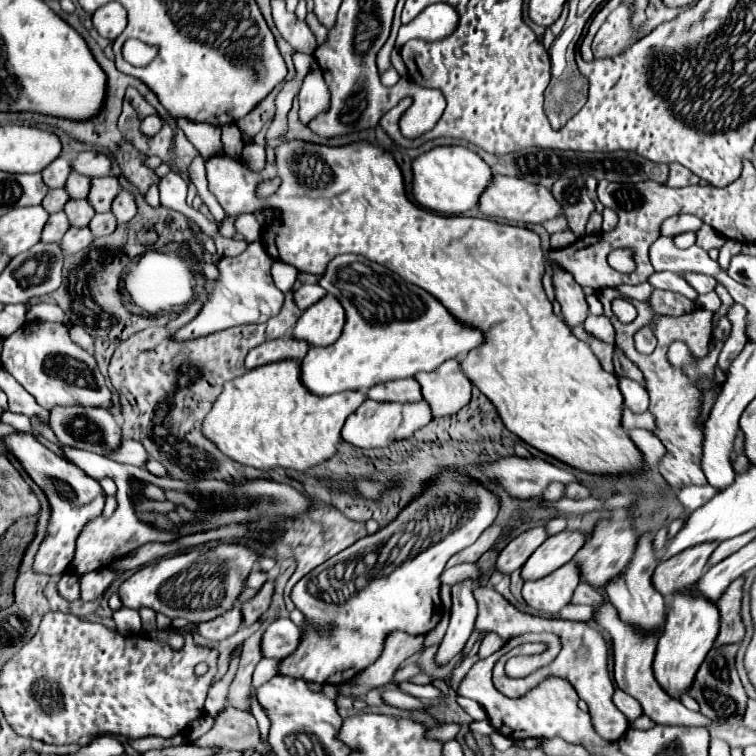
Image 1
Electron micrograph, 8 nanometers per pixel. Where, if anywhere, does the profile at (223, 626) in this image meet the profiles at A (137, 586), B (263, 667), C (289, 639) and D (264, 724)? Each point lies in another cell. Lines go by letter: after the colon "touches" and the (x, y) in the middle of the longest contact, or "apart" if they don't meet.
A: touches (218, 615)
B: apart
C: apart
D: apart

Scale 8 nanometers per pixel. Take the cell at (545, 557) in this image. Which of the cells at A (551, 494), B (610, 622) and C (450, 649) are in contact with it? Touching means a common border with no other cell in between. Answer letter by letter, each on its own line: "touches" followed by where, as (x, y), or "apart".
A: apart
B: apart
C: apart

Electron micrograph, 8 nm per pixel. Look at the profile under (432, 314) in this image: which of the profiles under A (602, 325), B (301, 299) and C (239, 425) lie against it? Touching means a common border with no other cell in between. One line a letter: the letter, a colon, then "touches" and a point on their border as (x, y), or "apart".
A: apart
B: touches (323, 287)
C: touches (319, 394)

